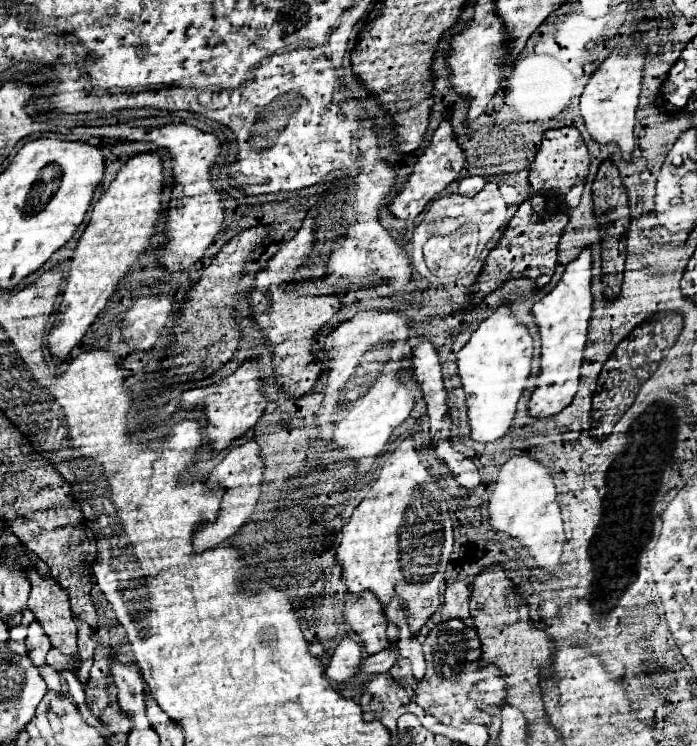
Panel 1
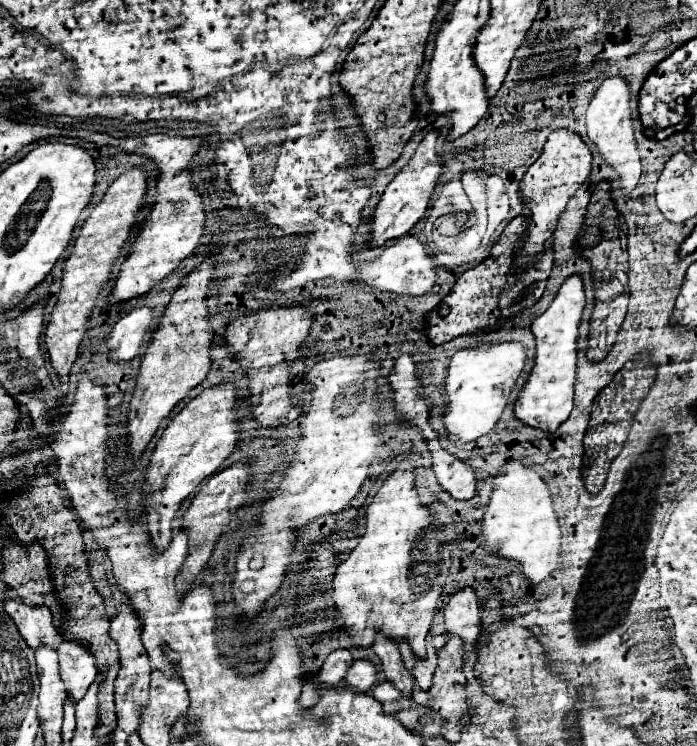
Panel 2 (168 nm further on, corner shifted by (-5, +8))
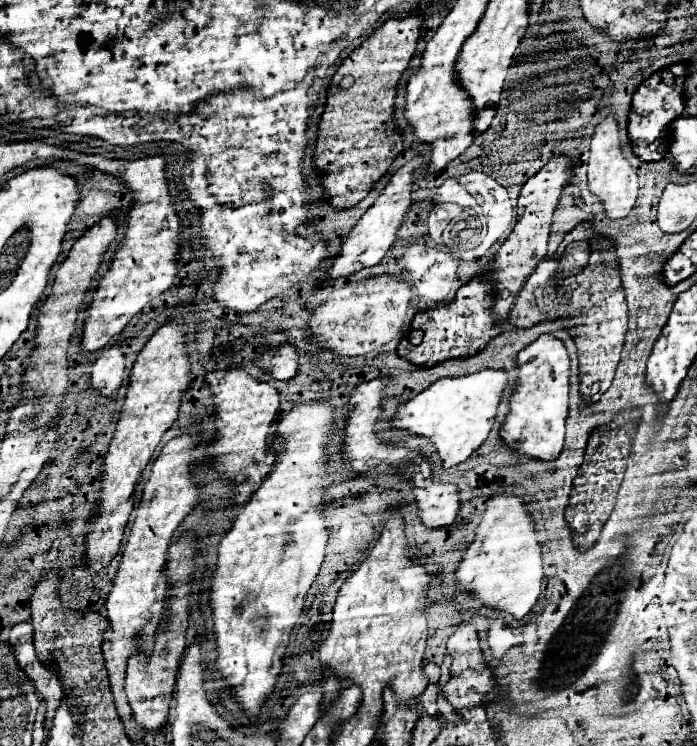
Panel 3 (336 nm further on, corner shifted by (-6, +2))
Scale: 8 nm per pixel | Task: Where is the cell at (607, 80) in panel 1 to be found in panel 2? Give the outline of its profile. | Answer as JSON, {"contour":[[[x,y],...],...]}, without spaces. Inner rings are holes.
{"contour":[[[621,75],[607,77],[601,87],[595,91],[589,109],[587,109],[587,135],[597,145],[603,159],[613,165],[621,177],[621,187],[629,193],[637,183],[641,175],[641,159],[639,149],[635,141],[633,131],[633,119],[631,119],[631,107],[629,107],[629,83]]]}

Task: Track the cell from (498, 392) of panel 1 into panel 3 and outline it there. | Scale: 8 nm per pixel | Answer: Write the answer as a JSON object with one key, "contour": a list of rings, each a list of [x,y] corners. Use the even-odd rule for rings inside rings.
{"contour":[[[484,369],[466,377],[440,379],[408,403],[402,403],[394,413],[390,427],[408,431],[410,435],[426,437],[432,443],[434,451],[440,455],[442,467],[450,469],[458,463],[464,463],[488,437],[506,383],[506,371],[494,369]]]}

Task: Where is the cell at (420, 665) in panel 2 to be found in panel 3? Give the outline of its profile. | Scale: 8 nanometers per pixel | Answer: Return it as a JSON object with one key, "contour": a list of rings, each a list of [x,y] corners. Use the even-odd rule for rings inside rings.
{"contour":[[[430,685],[424,695],[420,697],[420,711],[426,713],[426,715],[438,715],[438,709],[436,709],[436,697],[438,697],[438,687],[436,685]]]}

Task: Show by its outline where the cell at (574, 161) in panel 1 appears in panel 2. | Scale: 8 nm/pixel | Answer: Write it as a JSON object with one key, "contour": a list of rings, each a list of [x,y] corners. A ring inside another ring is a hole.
{"contour":[[[559,129],[549,135],[541,157],[529,167],[529,171],[525,173],[521,187],[519,187],[523,203],[531,211],[531,213],[527,213],[529,229],[527,229],[527,235],[519,249],[521,255],[539,255],[545,249],[543,245],[551,239],[553,229],[557,227],[557,221],[559,221],[561,213],[565,211],[569,199],[577,193],[577,189],[589,177],[591,161],[593,161],[593,155],[591,155],[587,143],[577,133]]]}

